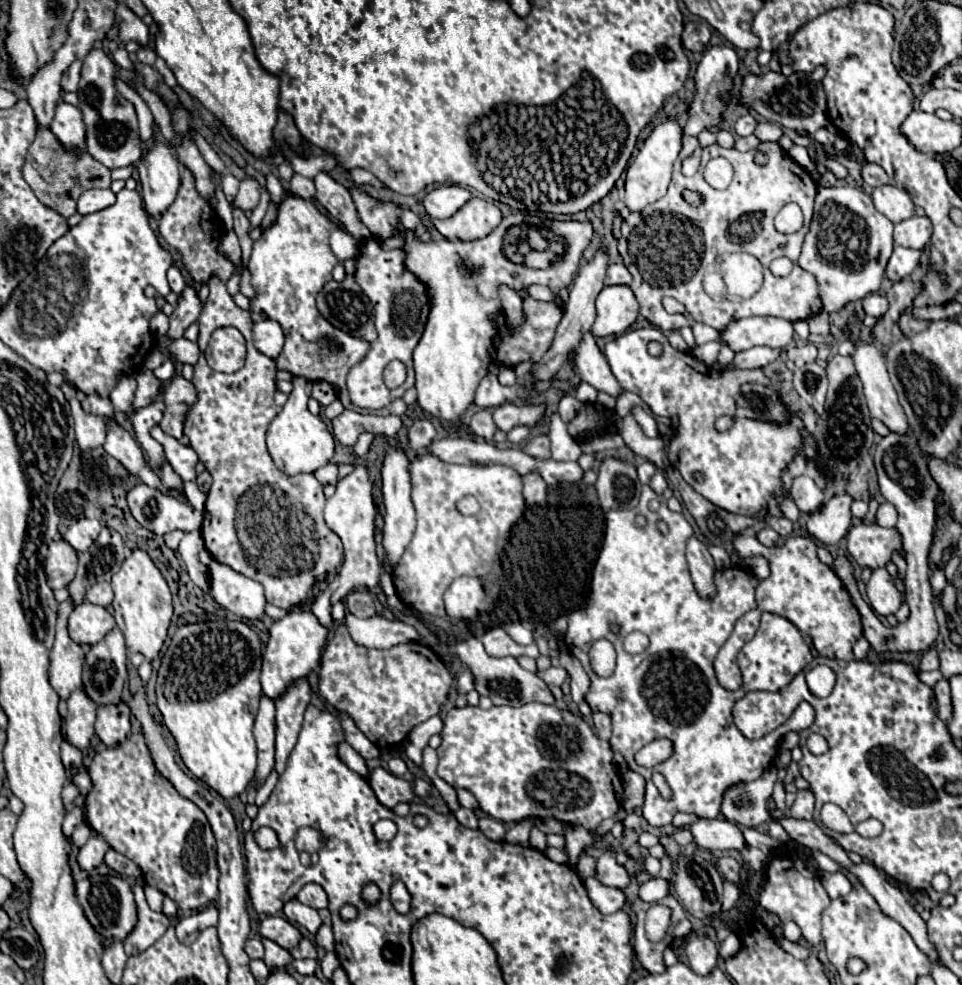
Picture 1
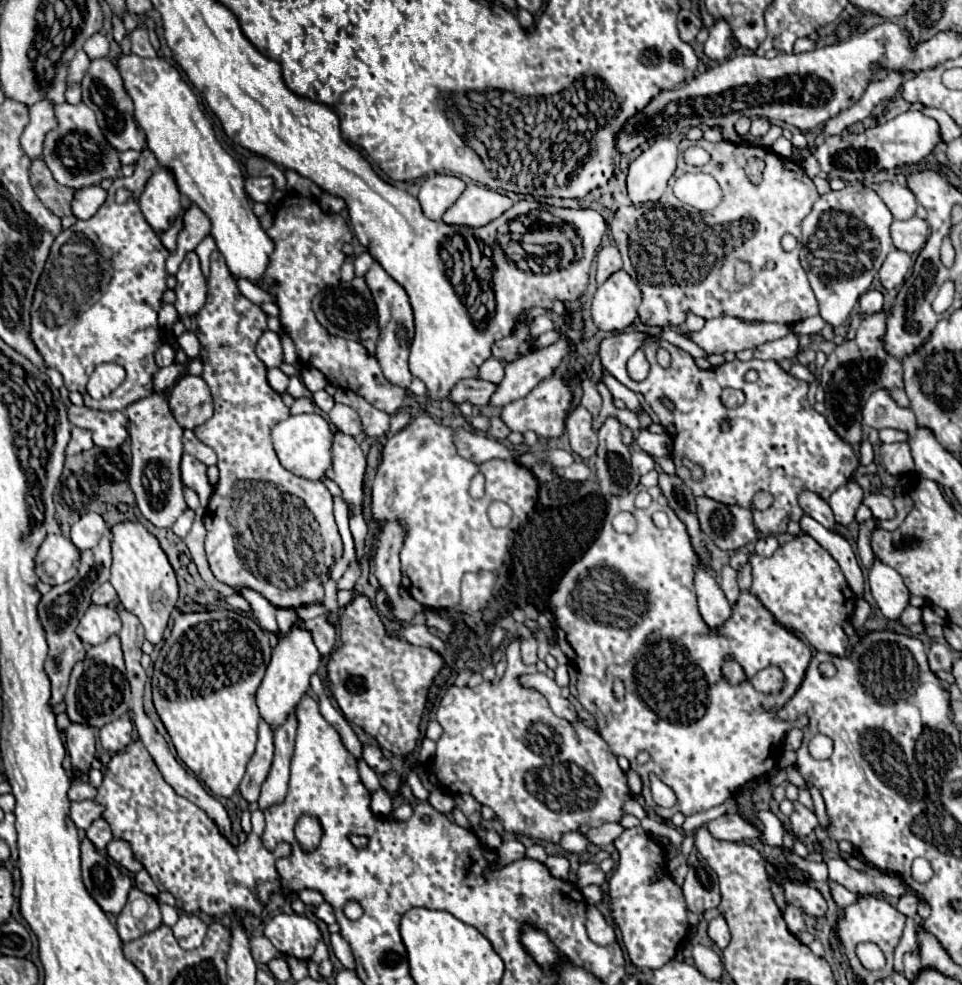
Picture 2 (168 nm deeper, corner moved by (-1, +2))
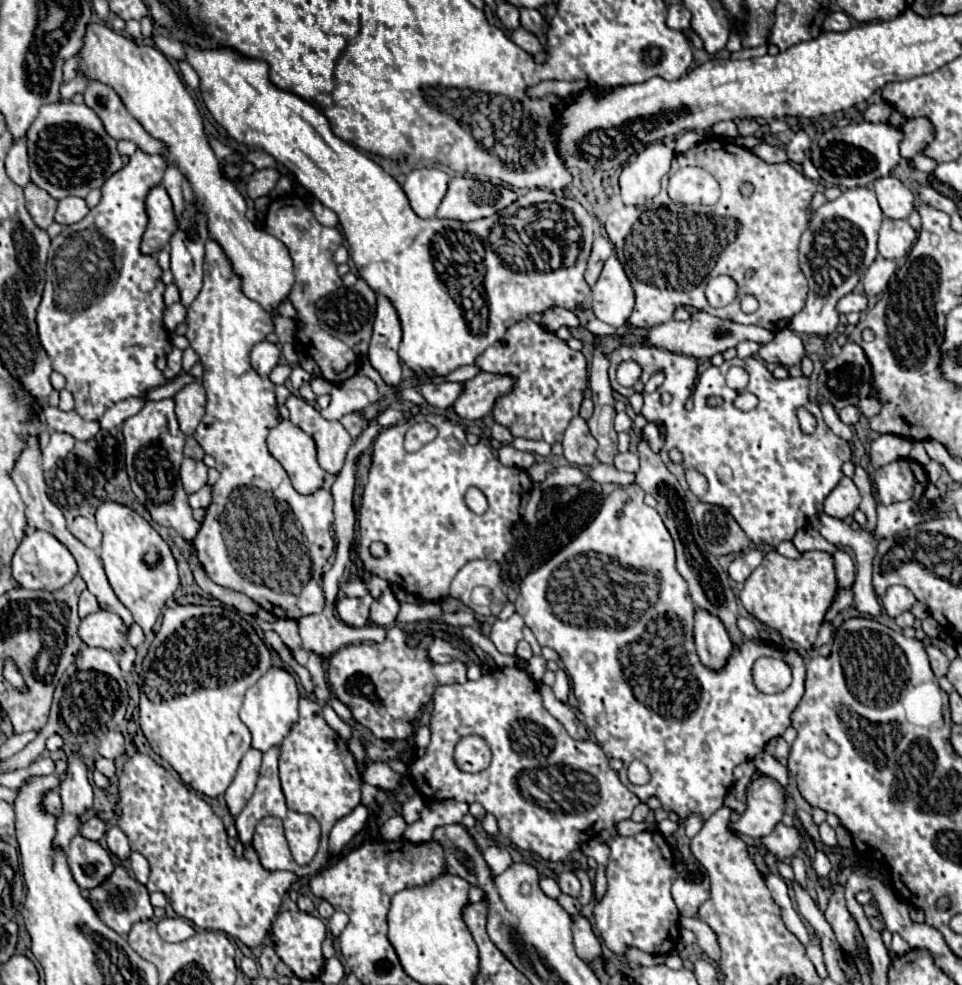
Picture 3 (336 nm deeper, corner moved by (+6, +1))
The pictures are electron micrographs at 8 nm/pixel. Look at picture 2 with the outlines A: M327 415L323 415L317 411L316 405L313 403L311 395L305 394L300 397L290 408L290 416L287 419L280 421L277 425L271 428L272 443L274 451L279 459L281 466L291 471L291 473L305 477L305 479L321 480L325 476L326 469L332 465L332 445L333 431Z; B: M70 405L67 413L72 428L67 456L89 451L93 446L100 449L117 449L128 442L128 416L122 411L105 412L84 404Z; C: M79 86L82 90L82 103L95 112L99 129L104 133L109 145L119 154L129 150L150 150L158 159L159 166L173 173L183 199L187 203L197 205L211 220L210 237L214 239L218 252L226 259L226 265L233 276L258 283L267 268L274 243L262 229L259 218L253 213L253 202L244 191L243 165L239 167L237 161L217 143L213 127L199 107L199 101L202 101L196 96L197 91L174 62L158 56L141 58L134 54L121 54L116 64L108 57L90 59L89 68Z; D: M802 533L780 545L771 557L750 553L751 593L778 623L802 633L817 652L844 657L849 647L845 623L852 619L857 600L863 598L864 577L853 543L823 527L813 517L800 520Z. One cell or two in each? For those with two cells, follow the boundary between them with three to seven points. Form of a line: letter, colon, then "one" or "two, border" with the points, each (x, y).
A: two, border (317, 412), (303, 413), (290, 414)
B: two, border (72, 426), (76, 425), (86, 428), (91, 434), (94, 445)
C: two, border (116, 64), (124, 90), (133, 103), (134, 119), (145, 135), (147, 148)
D: two, border (802, 532), (806, 532), (838, 564), (846, 583), (858, 599)

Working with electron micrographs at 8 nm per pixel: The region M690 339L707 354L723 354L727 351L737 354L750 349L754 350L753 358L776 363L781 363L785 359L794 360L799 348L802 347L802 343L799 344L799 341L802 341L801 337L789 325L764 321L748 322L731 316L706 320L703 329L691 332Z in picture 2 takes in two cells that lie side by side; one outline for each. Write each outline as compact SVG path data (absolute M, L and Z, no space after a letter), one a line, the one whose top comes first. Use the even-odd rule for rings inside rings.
M722 316L706 320L703 329L691 332L690 339L707 354L736 353L755 350L768 341L782 339L791 327L782 323L744 321L737 317Z
M791 329L790 333L786 334L782 339L768 341L756 347L753 358L762 361L776 361L776 363L781 363L785 359L794 360L799 348L802 347L802 343L799 344L799 341L802 341L801 337Z

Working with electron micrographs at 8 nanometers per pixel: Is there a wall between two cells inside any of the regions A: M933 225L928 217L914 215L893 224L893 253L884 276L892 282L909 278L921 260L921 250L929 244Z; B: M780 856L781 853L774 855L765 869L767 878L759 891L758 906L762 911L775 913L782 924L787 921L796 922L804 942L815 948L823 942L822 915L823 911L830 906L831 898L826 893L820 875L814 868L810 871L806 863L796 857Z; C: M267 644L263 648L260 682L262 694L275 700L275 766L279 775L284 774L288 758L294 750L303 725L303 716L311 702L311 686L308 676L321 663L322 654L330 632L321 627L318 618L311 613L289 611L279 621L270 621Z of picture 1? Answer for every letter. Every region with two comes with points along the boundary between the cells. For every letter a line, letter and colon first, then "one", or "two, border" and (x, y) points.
A: two, border (893, 244), (907, 247), (920, 250)
B: one
C: two, border (306, 679), (300, 678), (296, 680), (275, 700)

